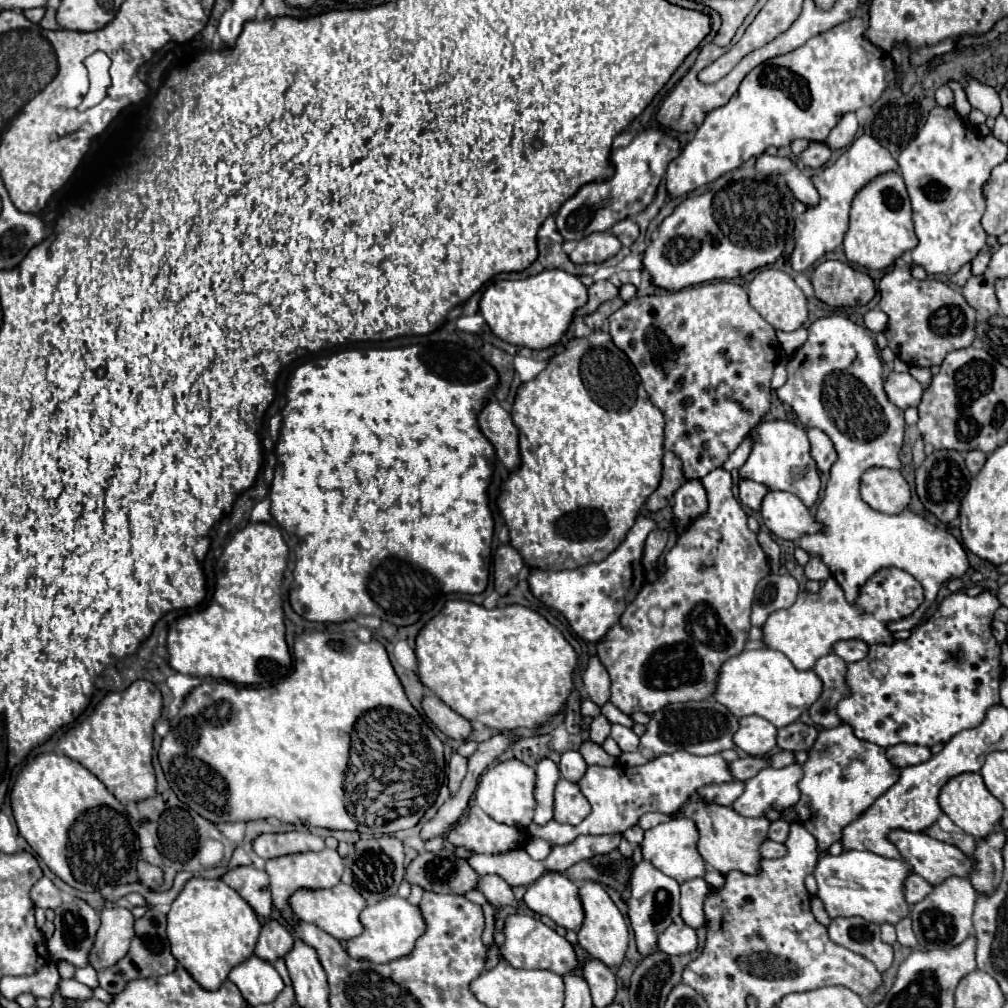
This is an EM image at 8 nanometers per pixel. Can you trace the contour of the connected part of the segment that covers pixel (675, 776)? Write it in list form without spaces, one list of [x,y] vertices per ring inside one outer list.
[[[685,750],[653,758],[643,766],[589,766],[579,786],[583,796],[591,802],[591,814],[577,826],[549,822],[545,826],[531,824],[527,830],[531,836],[541,836],[551,844],[569,844],[579,834],[623,834],[627,828],[635,826],[645,812],[673,814],[681,810],[691,794],[695,794],[705,784],[723,784],[733,782],[735,778],[729,772],[729,764],[719,756],[695,756]]]

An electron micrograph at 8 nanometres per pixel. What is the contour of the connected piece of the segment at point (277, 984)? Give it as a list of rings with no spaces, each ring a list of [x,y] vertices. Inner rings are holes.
[[[251,956],[247,962],[233,968],[229,980],[241,990],[251,1006],[273,1002],[285,986],[277,970],[257,956]]]

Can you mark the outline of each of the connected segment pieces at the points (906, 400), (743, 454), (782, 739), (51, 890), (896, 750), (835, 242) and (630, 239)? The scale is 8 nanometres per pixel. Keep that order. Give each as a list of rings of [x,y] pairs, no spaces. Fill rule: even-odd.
[[[891,372],[885,380],[885,392],[897,408],[905,410],[909,406],[919,406],[923,386],[909,372],[905,372],[905,374]]]
[[[747,436],[747,438],[741,442],[741,446],[739,446],[739,448],[737,448],[729,458],[727,458],[727,462],[723,464],[723,468],[725,468],[725,470],[741,468],[741,466],[745,464],[745,460],[747,460],[751,448],[753,448],[753,442],[751,442],[751,436]]]
[[[793,722],[785,728],[779,730],[777,734],[777,746],[781,750],[791,750],[791,752],[797,752],[797,750],[809,750],[813,746],[813,742],[817,740],[817,728],[815,726],[807,726],[803,722]]]
[[[41,878],[33,890],[31,890],[31,900],[35,906],[47,910],[55,910],[61,906],[61,892],[55,888],[55,884],[49,878]]]
[[[897,744],[897,746],[887,748],[887,758],[897,768],[907,768],[907,766],[927,762],[931,758],[931,748],[929,746],[915,746],[915,744]]]
[[[863,134],[855,138],[855,142],[837,158],[835,164],[825,166],[813,174],[813,184],[821,196],[821,202],[819,206],[807,208],[795,218],[795,252],[791,256],[793,270],[807,270],[823,254],[841,246],[849,226],[851,200],[865,184],[891,170],[899,170],[899,166],[889,154],[889,150],[885,150],[873,136]]]
[[[629,218],[617,222],[617,224],[611,228],[611,232],[619,238],[619,242],[621,242],[623,246],[631,246],[631,244],[637,240],[637,236],[639,236],[637,224],[635,224],[633,220],[629,220]]]

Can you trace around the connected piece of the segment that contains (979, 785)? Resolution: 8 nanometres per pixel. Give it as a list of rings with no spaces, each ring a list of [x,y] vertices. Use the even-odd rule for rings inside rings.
[[[959,774],[955,778],[951,778],[939,794],[939,804],[943,808],[943,812],[967,834],[975,836],[975,838],[985,838],[989,836],[997,824],[1001,822],[1003,816],[1003,804],[987,790],[981,774]]]

